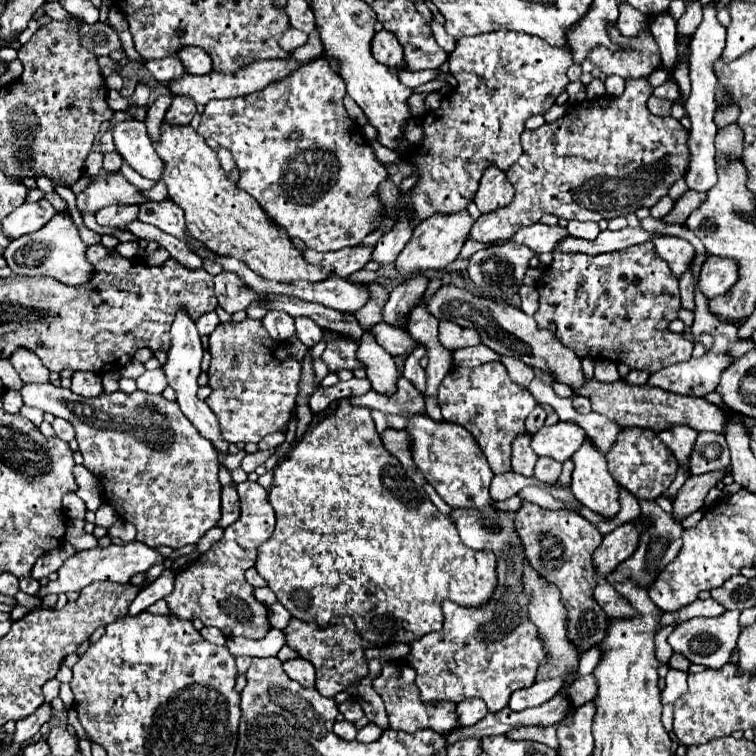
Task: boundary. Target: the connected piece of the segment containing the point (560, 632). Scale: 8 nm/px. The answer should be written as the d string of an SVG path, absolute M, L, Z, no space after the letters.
M525 561L525 573L523 573L523 583L525 583L525 591L529 593L531 597L531 603L529 603L529 617L531 621L537 625L539 629L539 637L543 641L543 647L545 647L545 663L539 665L539 679L541 677L563 677L567 675L567 671L575 669L577 667L577 661L579 661L579 655L575 651L575 647L569 643L567 639L567 611L565 607L561 605L559 601L559 591L545 583L539 575L535 575L535 571L529 567L529 563Z

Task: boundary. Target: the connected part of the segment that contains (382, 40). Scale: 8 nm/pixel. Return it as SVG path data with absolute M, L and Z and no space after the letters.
M385 29L373 35L371 51L373 51L373 57L387 67L397 67L399 63L403 63L403 47L399 47L395 35L391 35Z

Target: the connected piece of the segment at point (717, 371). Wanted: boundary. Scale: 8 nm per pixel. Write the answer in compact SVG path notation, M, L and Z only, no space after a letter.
M707 353L699 359L691 357L689 361L675 363L655 371L649 377L649 385L661 387L665 391L677 395L705 397L715 391L719 385L719 377L729 367L733 357L729 353Z

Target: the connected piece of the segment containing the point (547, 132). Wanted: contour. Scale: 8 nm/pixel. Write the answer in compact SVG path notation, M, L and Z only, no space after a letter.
M627 79L625 91L619 97L603 95L599 99L587 99L583 103L577 103L555 123L545 123L535 131L525 129L521 135L523 155L507 171L509 181L515 185L513 201L507 207L483 213L471 229L471 239L487 243L499 239L507 241L513 237L513 233L517 233L517 229L539 221L545 213L553 213L569 221L601 221L635 213L641 207L653 207L663 195L667 195L671 183L685 175L689 151L687 131L677 119L655 117L653 113L649 113L647 99L651 97L651 93L653 87L649 79Z

